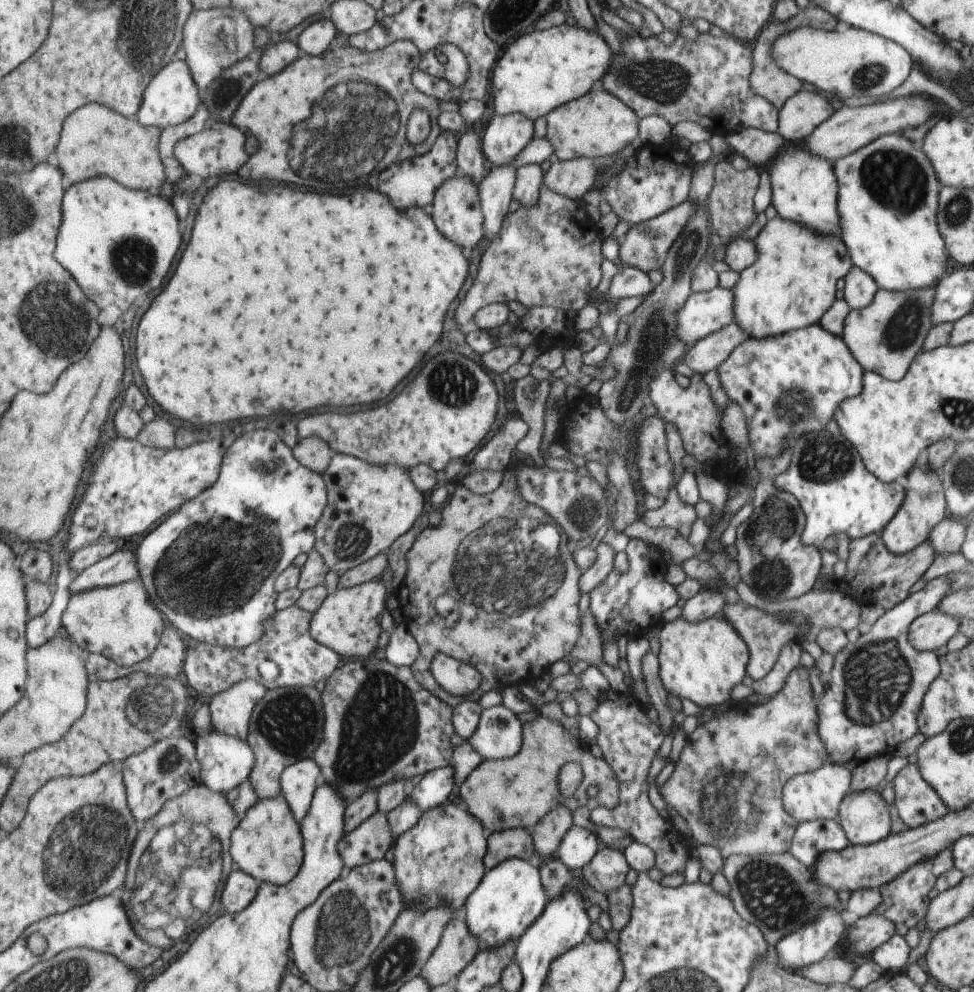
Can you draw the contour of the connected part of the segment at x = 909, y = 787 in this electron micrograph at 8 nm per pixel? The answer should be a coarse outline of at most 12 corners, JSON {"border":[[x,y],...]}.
{"border":[[918,763],[892,780],[898,816],[910,829],[950,811]]}

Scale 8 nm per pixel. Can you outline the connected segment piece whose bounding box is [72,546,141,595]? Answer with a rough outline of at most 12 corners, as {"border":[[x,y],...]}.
{"border":[[124,546],[85,570],[72,594],[140,578],[138,552]]}

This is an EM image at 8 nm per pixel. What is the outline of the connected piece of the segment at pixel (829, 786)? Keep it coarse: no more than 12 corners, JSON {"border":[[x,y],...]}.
{"border":[[836,763],[797,774],[785,808],[798,824],[837,819],[852,772]]}

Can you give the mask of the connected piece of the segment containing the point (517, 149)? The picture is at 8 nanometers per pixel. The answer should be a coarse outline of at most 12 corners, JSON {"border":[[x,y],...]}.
{"border":[[495,114],[482,136],[488,165],[514,162],[534,136],[534,120]]}

